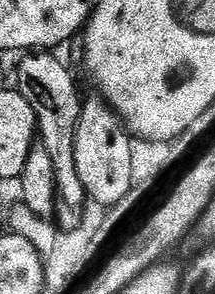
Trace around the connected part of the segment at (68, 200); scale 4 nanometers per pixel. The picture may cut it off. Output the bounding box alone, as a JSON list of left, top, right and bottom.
[16,52,85,231]

